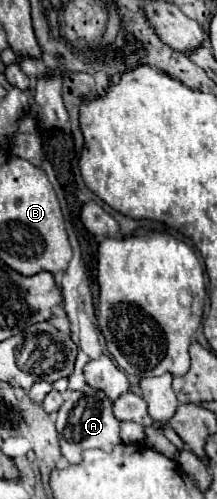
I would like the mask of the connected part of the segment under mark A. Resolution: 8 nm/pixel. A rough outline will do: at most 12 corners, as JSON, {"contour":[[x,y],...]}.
{"contour":[[100,389],[70,391],[58,409],[62,455],[110,451],[120,421]]}

